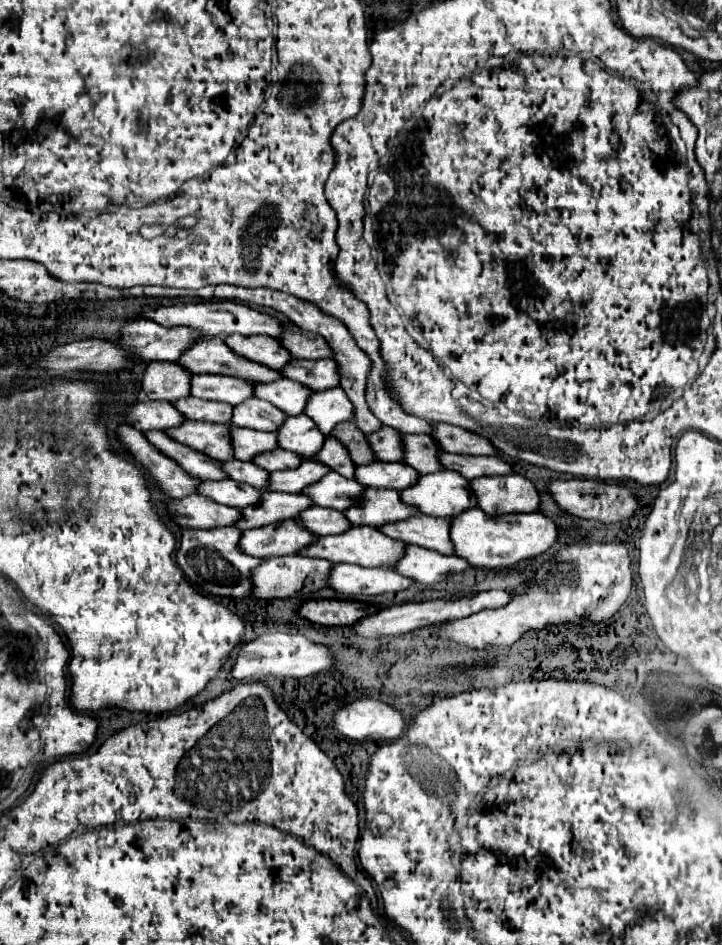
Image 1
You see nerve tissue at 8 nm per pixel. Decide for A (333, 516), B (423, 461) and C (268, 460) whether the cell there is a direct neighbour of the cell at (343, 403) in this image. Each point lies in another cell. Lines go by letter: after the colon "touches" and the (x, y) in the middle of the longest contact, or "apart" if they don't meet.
A: apart
B: apart
C: apart

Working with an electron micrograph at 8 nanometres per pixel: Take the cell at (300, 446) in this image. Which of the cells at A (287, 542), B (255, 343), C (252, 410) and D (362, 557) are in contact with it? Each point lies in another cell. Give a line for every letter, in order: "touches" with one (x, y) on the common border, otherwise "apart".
A: apart
B: apart
C: touches (282, 424)
D: apart

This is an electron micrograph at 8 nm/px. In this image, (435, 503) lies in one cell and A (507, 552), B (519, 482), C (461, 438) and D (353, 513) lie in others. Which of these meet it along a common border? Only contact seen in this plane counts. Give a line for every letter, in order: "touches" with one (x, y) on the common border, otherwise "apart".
A: touches (464, 510)
B: touches (472, 493)
C: apart
D: touches (409, 503)

